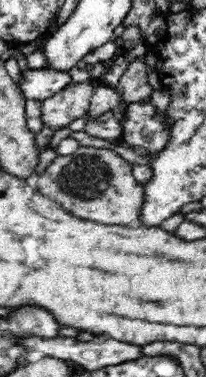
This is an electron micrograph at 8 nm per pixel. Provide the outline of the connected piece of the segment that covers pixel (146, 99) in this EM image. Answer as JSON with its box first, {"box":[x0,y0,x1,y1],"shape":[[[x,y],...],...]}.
{"box":[115,58,155,105],"shape":[[[143,58],[135,60],[129,66],[129,71],[120,77],[119,84],[115,88],[120,99],[128,105],[151,103],[151,95],[155,90],[151,87],[147,75]]]}

